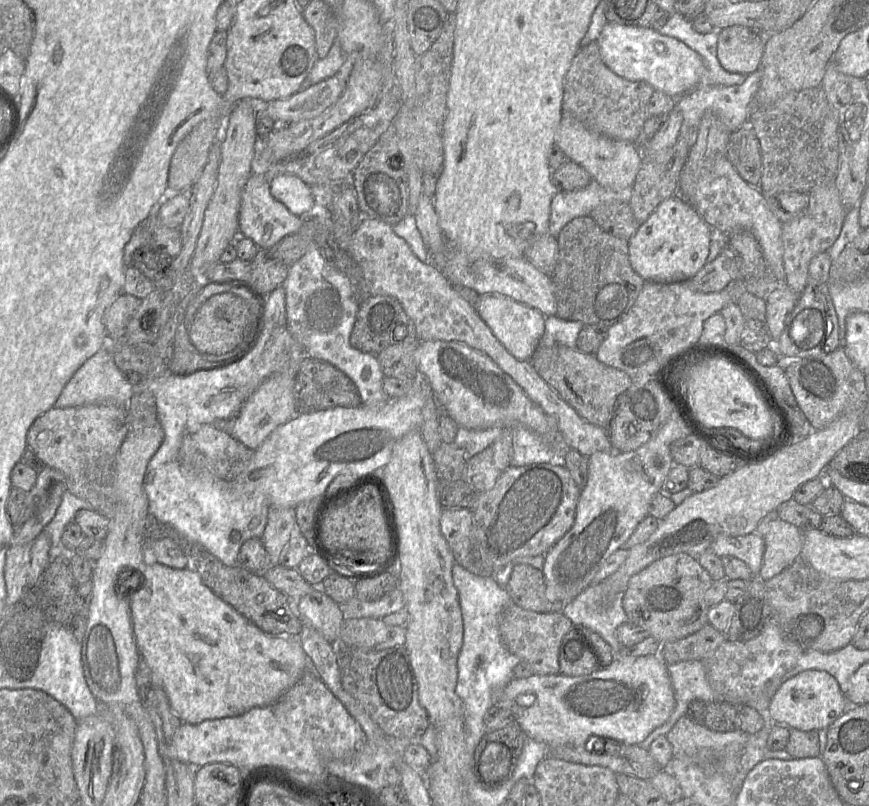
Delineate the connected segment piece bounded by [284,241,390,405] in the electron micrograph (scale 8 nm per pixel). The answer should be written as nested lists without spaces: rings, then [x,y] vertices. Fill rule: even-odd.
[[[313,241],[306,253],[291,265],[288,277],[284,281],[284,288],[288,330],[304,348],[306,354],[311,358],[326,361],[345,373],[356,385],[362,404],[381,405],[386,402],[390,397],[383,390],[385,376],[377,356],[364,353],[350,344],[350,335],[360,306],[351,279],[327,261],[318,245]]]

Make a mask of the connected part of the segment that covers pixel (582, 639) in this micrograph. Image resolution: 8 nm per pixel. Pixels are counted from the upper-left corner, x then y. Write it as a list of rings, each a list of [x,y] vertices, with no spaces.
[[[574,625],[559,648],[559,674],[576,677],[592,674],[614,660],[610,645],[593,630]]]

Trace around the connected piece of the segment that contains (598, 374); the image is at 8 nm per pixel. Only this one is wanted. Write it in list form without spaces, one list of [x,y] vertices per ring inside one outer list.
[[[540,340],[529,361],[539,376],[582,418],[601,428],[607,427],[619,396],[632,384],[626,372],[601,363],[593,354],[560,344],[543,345]]]

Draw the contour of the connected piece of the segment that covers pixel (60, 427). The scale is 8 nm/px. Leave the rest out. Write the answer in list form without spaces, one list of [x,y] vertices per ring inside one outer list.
[[[113,404],[55,406],[37,418],[27,434],[31,449],[45,464],[64,474],[67,491],[89,502],[92,510],[111,519],[115,513],[115,462],[128,430],[126,408]]]

